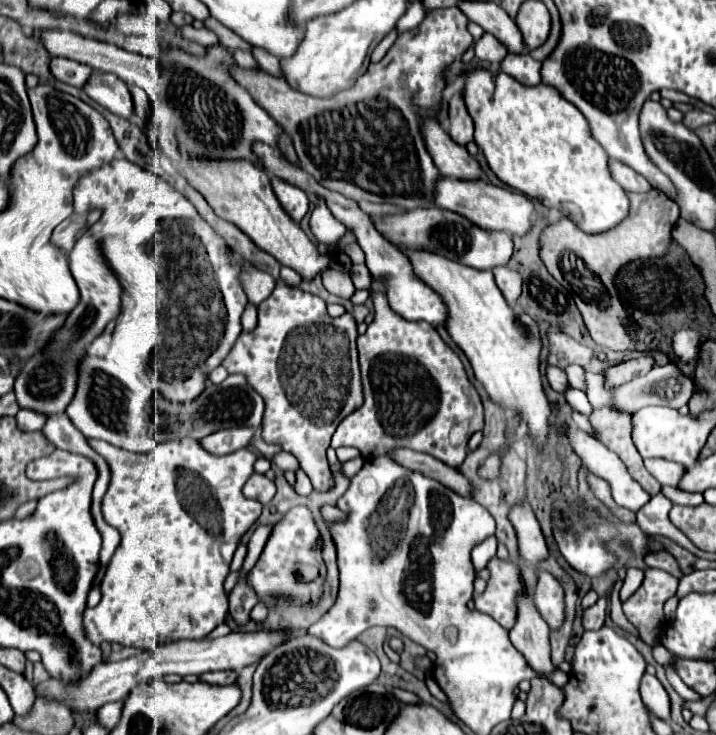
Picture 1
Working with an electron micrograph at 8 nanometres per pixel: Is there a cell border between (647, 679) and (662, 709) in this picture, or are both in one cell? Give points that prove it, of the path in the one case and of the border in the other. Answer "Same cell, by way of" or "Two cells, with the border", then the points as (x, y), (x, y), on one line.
Same cell, by way of (654, 686)

